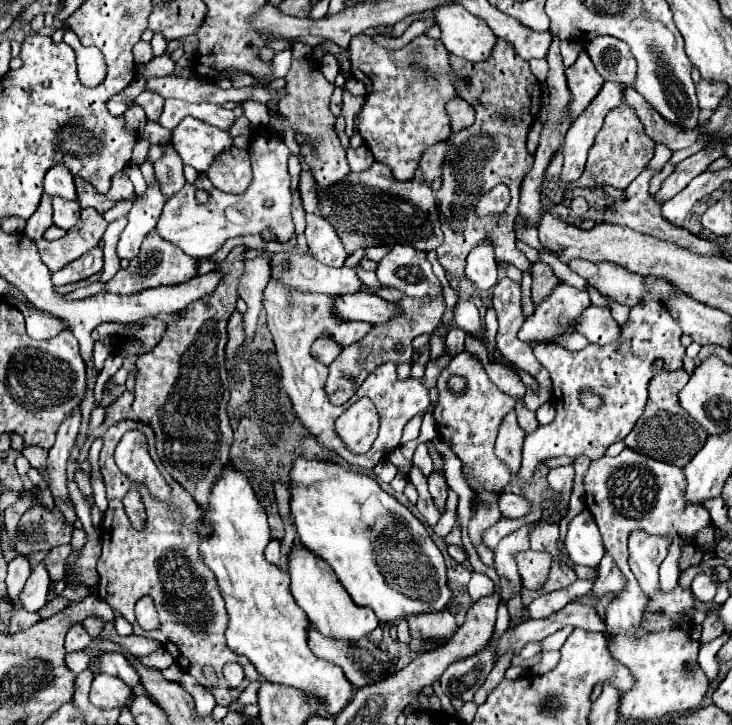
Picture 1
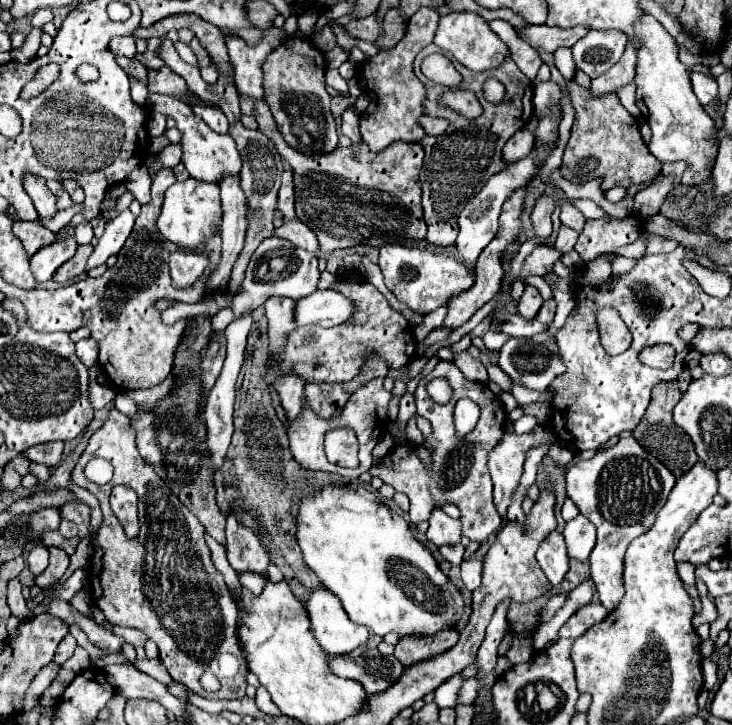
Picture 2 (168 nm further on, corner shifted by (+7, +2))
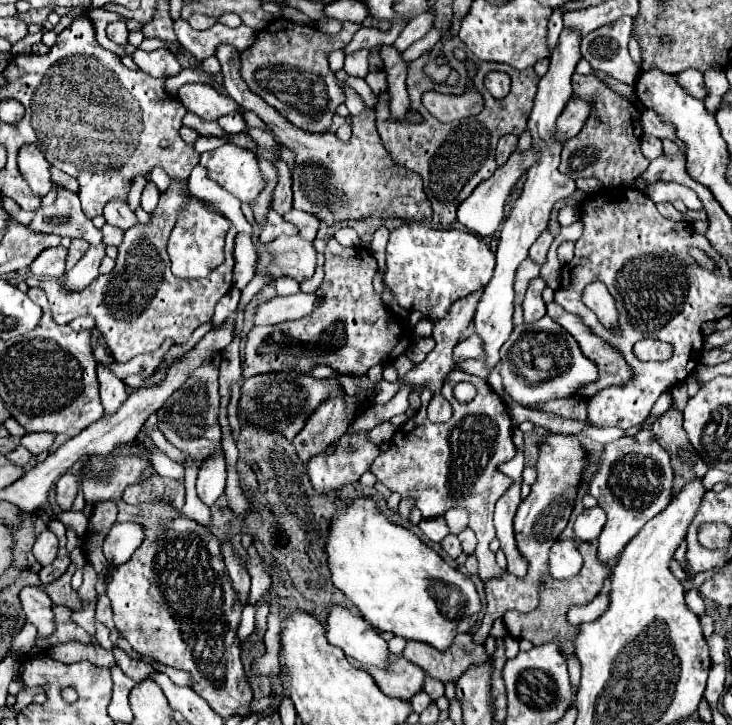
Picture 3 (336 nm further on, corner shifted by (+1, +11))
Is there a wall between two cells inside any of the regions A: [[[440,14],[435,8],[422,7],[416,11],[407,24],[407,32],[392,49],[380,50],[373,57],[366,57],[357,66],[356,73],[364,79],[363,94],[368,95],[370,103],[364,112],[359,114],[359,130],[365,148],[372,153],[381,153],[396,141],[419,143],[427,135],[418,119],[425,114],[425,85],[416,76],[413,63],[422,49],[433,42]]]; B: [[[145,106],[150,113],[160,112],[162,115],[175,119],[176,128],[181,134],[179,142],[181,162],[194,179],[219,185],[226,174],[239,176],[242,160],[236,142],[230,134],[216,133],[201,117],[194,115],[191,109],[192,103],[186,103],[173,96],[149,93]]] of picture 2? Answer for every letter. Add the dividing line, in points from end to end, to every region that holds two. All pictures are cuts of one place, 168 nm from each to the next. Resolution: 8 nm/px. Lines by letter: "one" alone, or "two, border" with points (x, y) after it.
A: one
B: one

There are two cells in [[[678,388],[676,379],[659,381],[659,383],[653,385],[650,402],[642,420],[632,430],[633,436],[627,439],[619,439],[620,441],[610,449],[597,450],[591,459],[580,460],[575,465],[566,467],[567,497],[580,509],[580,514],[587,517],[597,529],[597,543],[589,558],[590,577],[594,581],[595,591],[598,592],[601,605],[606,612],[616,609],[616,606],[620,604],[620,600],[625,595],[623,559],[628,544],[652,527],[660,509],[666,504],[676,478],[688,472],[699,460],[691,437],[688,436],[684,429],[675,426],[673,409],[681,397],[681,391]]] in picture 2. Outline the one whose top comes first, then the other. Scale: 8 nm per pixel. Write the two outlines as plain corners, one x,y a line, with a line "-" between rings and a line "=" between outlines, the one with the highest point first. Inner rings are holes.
676,379
670,381
659,381
653,385
651,398
648,407
642,417
642,420
632,430
632,435
640,446
643,446
647,453
652,454
658,461
661,461
665,467
672,471
676,478
681,474
688,472
699,457
695,451
695,445
688,433
681,427
675,426
673,419
673,409
681,397
681,391
678,389
=
633,436
619,440
610,449
597,450
591,459
580,460
571,467
567,466
565,471
567,497
580,509
580,514
587,517
597,529
597,543
589,558
590,577
594,581
595,591
598,592
601,605
606,612
616,609
625,595
623,559
628,544
652,527
676,481
676,476
672,474
672,471
652,454
647,453

